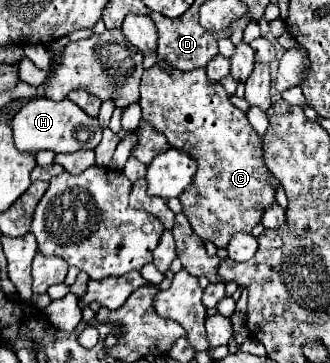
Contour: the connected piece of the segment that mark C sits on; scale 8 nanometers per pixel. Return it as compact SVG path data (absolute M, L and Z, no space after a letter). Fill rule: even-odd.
M160 61L142 75L140 107L142 107L142 119L146 119L160 133L164 133L172 147L192 153L192 157L198 161L194 183L186 189L186 195L182 195L180 199L184 205L184 215L190 221L194 233L202 241L212 241L216 247L226 247L234 233L240 231L250 233L262 221L264 211L276 203L278 179L264 165L260 135L246 119L246 113L242 113L238 107L230 103L230 97L224 91L224 87L220 83L206 79L204 69L192 69L192 71L180 71L174 67L168 69L166 61Z

